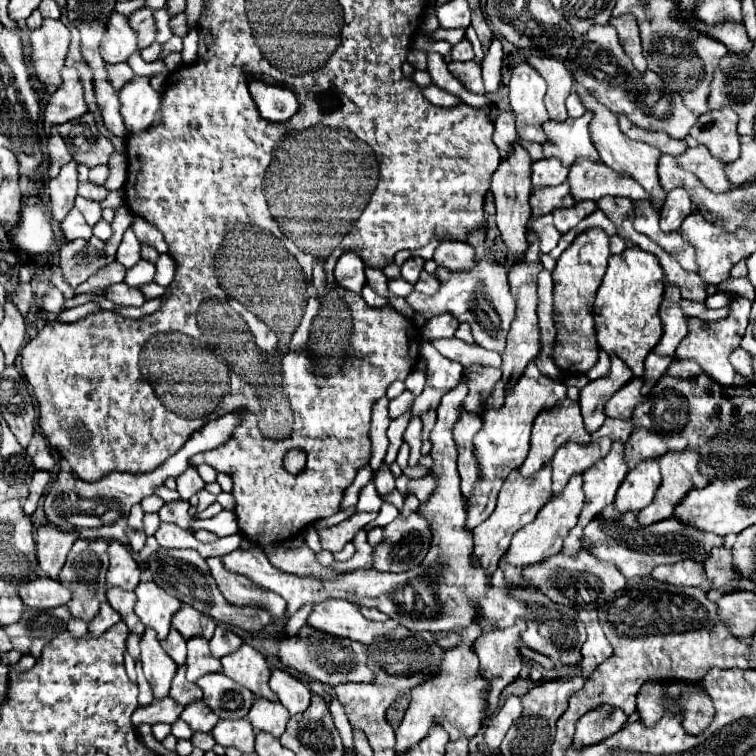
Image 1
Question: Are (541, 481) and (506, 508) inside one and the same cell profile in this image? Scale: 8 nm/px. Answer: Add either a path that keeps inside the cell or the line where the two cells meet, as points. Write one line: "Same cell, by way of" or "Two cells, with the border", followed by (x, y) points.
Same cell, by way of (527, 503)

